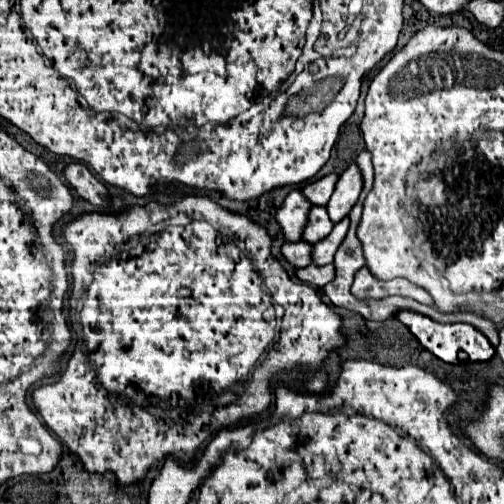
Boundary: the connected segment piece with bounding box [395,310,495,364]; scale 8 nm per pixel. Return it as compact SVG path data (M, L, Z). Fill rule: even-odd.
M397 310L395 318L401 320L415 334L415 338L421 342L423 348L427 348L431 354L435 354L443 362L451 362L451 364L467 362L467 360L473 360L473 362L481 360L483 362L495 354L495 348L491 346L491 342L487 342L487 338L477 328L473 328L471 324L465 324L465 322L441 324L441 322L435 322L435 320L419 314L419 312L413 312L413 310Z

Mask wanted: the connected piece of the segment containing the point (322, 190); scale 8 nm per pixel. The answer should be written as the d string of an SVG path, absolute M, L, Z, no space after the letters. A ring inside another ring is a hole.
M331 172L331 174L327 174L327 176L323 176L323 178L315 180L315 182L307 182L307 184L303 186L303 194L305 194L313 204L325 206L325 204L329 202L331 194L333 194L333 188L335 188L337 178L339 178L339 176L337 176L335 172Z

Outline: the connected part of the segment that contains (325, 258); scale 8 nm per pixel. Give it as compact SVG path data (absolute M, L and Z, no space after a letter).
M345 216L339 224L335 224L333 232L327 238L323 238L323 240L319 240L315 244L315 258L313 258L313 262L319 264L319 266L321 264L331 264L337 248L341 246L341 242L343 242L343 238L347 234L347 230L349 230L349 216Z

